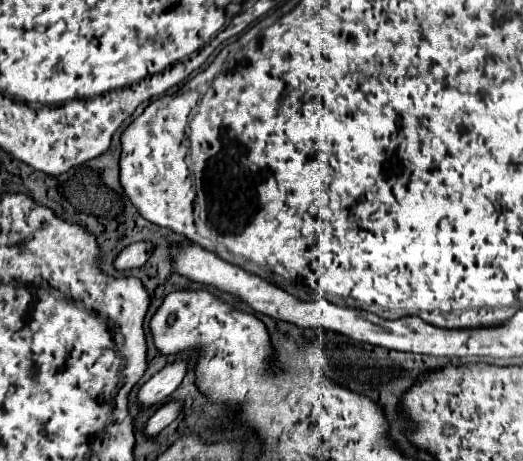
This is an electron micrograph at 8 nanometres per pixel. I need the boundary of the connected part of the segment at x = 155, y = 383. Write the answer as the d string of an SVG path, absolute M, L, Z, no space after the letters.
M176 360L172 364L166 364L160 372L156 372L138 392L138 398L142 404L156 404L164 398L168 398L182 382L190 366L190 360Z

